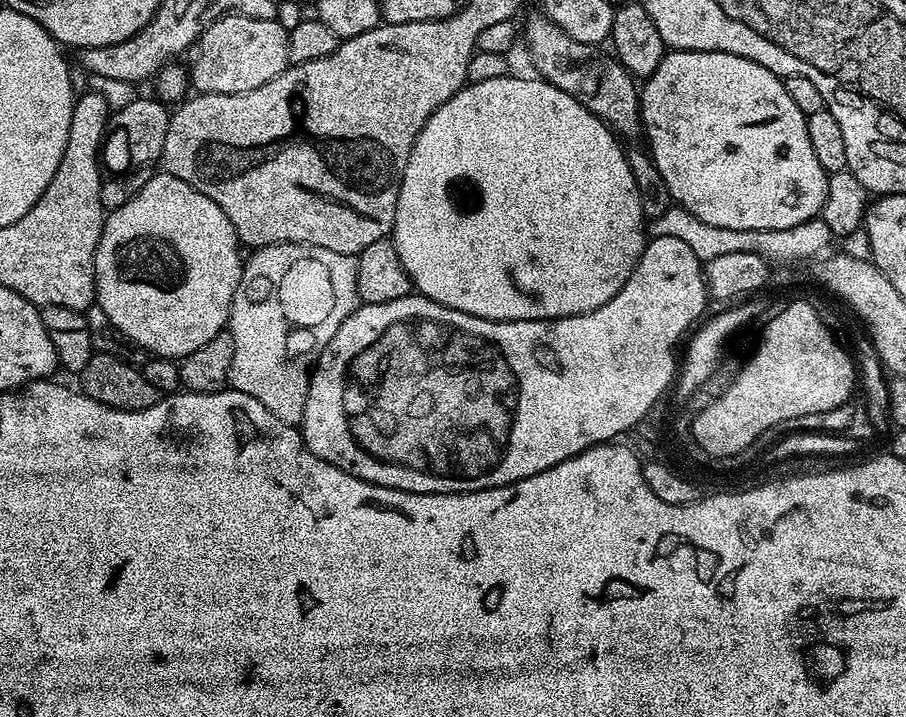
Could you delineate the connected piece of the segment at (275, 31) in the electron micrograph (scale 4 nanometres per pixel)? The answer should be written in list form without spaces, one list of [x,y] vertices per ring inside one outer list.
[[[225,14],[200,33],[195,52],[196,61],[190,67],[190,84],[197,93],[238,94],[270,82],[270,78],[289,67],[288,29],[280,25],[279,19]]]

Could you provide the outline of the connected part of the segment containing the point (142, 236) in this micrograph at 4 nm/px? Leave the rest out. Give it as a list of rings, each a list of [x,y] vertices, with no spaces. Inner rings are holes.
[[[163,170],[157,171],[150,178],[150,182],[146,182],[146,186],[142,186],[142,190],[138,190],[134,199],[126,202],[126,206],[107,213],[94,258],[94,270],[96,271],[95,303],[98,308],[100,304],[105,318],[126,339],[133,340],[140,348],[145,348],[148,354],[156,358],[183,358],[194,350],[198,350],[198,346],[204,346],[206,342],[210,342],[210,338],[214,338],[219,332],[223,332],[229,327],[234,294],[240,285],[242,271],[240,251],[242,251],[242,245],[236,236],[234,226],[230,222],[230,218],[226,218],[226,214],[222,214],[222,210],[216,203],[210,198],[206,198],[206,194],[194,190],[194,186],[182,182],[182,178],[174,178],[169,172]]]

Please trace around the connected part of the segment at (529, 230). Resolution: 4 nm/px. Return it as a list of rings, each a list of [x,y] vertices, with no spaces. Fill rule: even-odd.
[[[509,74],[502,78],[489,78],[487,82],[478,82],[477,84],[469,82],[465,84],[458,94],[451,96],[426,122],[426,126],[418,134],[418,138],[410,150],[410,158],[406,162],[406,170],[402,174],[402,182],[398,190],[398,206],[394,214],[390,239],[392,245],[396,248],[396,253],[406,270],[406,274],[412,280],[413,289],[419,295],[430,298],[442,306],[453,308],[454,310],[462,310],[466,314],[474,314],[478,318],[486,318],[487,320],[560,320],[563,316],[581,316],[587,312],[598,310],[598,306],[606,306],[606,302],[610,302],[610,298],[614,298],[614,294],[618,294],[622,290],[622,286],[626,286],[630,274],[635,270],[636,264],[646,247],[646,235],[644,236],[644,228],[646,232],[646,217],[640,205],[640,191],[636,185],[634,174],[628,165],[628,153],[623,147],[620,149],[620,144],[616,139],[618,139],[617,133],[609,125],[605,124],[603,120],[599,120],[590,109],[583,108],[570,94],[558,90],[558,86],[549,84],[546,80],[539,78],[527,80],[524,76]],[[452,180],[472,180],[476,183],[476,188],[480,188],[480,204],[476,208],[476,212],[463,216],[462,213],[452,209],[453,201],[448,200],[448,183]]]

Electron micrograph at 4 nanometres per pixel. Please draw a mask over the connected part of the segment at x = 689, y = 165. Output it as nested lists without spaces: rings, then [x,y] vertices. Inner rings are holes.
[[[669,51],[662,58],[658,70],[650,74],[642,84],[640,92],[640,119],[643,135],[648,135],[647,151],[656,164],[658,174],[662,174],[662,182],[679,207],[690,210],[702,222],[710,222],[710,226],[726,226],[726,230],[786,230],[808,220],[817,219],[821,215],[824,199],[828,193],[829,173],[818,166],[818,157],[814,154],[814,146],[810,146],[810,134],[806,134],[806,117],[798,106],[794,106],[790,94],[786,94],[783,79],[777,73],[766,70],[766,66],[758,66],[758,62],[750,62],[741,56],[725,52],[681,52]]]

